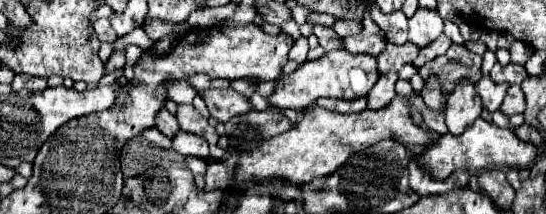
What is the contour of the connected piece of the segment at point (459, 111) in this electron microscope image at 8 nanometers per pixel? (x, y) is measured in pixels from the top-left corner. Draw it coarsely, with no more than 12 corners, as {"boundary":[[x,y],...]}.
{"boundary":[[459,81],[447,97],[447,127],[463,133],[483,111],[475,85]]}

